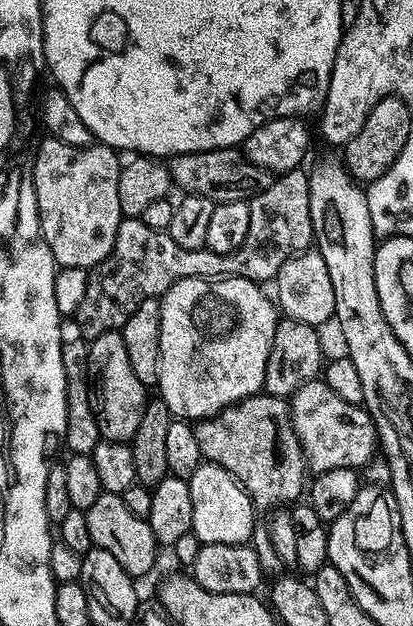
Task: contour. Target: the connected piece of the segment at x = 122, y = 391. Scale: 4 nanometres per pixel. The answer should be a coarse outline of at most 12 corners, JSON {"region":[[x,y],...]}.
{"region":[[120,332],[88,342],[97,430],[128,442],[147,386]]}

